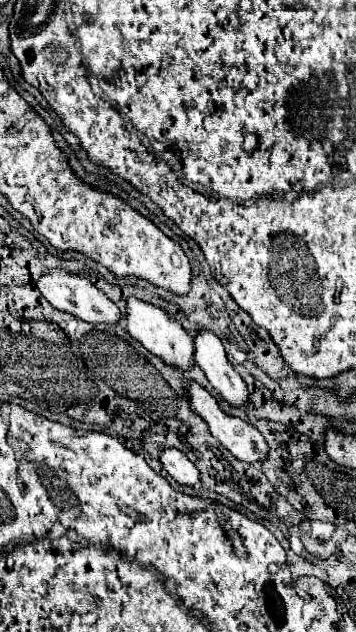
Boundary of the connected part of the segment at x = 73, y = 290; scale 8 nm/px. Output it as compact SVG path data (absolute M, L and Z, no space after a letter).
M53 268L53 270L49 270L47 274L43 274L43 276L39 278L37 288L39 288L39 292L43 294L43 298L45 298L49 304L53 304L57 310L69 312L69 314L73 314L75 318L81 318L81 320L85 320L85 322L91 322L91 324L101 324L101 322L117 324L117 322L121 320L119 308L117 308L91 280L87 280L85 276L79 276L79 274L61 270L61 268Z

